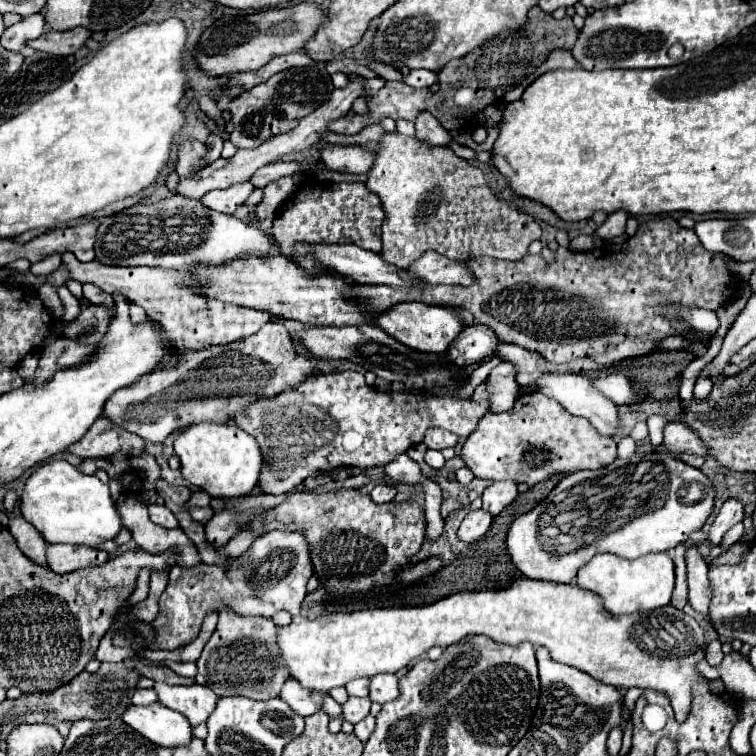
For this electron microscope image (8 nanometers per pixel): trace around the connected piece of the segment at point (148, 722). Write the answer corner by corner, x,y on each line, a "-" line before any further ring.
155,702
153,706
129,706
121,714
121,720
125,720
141,736
163,748
189,746
189,742
193,740
189,720
159,702

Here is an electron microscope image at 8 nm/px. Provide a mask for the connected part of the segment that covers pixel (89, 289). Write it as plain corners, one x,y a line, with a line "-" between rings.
83,284
83,296
91,302
91,304
105,304
111,306
113,304
113,296
105,294
101,288
93,286
93,284

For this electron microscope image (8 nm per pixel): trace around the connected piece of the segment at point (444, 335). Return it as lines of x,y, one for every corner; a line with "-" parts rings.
407,302
407,304
397,304
389,308
381,318
377,318
375,326
381,326
387,334
397,338
401,344
419,350
419,352
445,352
447,346
457,338
457,334
465,328
461,322
461,316
453,308
445,306
429,306
421,302

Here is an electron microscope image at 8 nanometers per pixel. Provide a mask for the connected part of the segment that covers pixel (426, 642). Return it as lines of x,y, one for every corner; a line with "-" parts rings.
521,578
505,590
477,590
477,592
457,592
447,598
441,598
435,604
419,608
365,608
353,612
323,614
315,620
303,616
293,616
291,624
279,628
277,648
281,664
285,664
301,686
309,690
327,692
335,686
345,686
353,678
375,676
379,672
395,674
399,668
405,668
413,658
425,654
431,646
451,646
469,634
485,634
495,642
521,644
531,642
533,646
547,646
553,660
579,668
593,678
599,678
605,684
611,684
621,690
641,688
661,692
669,698
675,720
685,722
693,702
693,684
705,682
707,678
697,672
699,660
705,658
705,638
703,630
693,616
687,616
681,610
675,610
671,604
663,610
653,610
647,614
633,616
615,616
605,610
601,598
593,592
581,590
571,584
543,582

